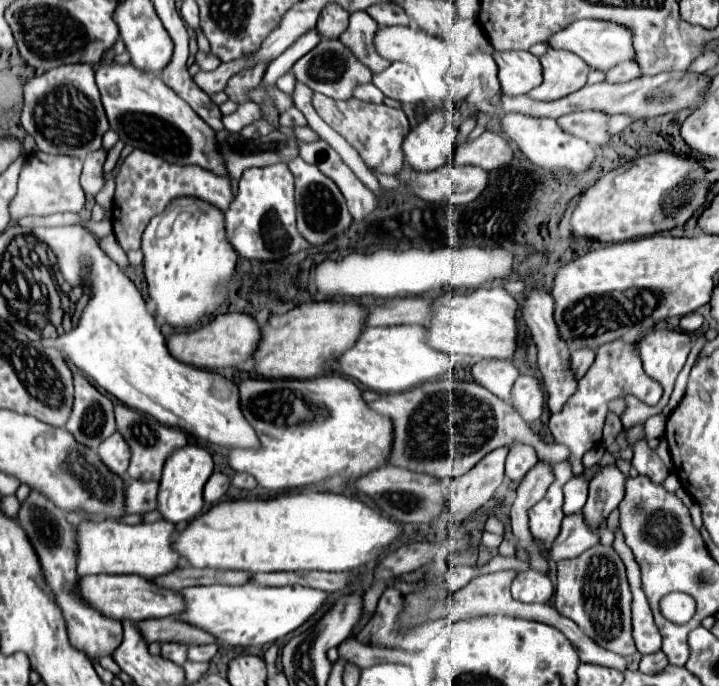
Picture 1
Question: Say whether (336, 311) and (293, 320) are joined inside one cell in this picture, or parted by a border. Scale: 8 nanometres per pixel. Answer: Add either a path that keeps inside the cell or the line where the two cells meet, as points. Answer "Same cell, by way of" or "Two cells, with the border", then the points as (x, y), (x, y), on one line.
Same cell, by way of (314, 319)

